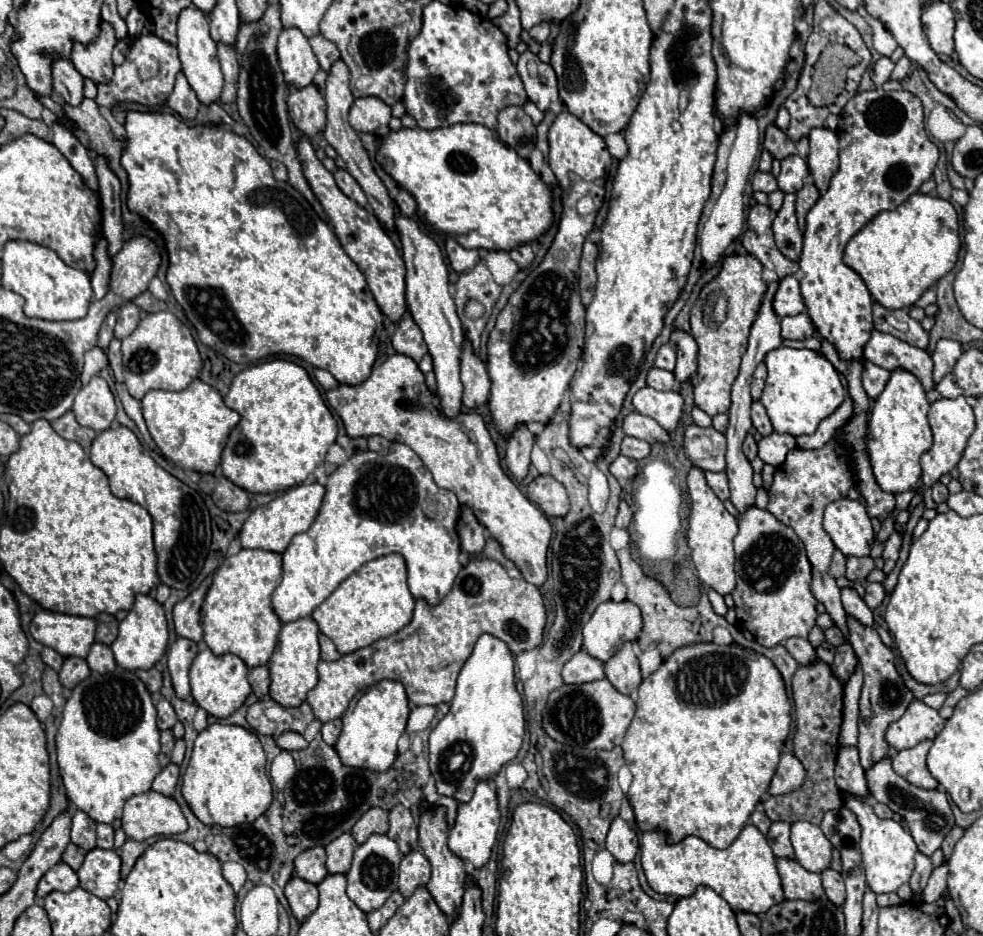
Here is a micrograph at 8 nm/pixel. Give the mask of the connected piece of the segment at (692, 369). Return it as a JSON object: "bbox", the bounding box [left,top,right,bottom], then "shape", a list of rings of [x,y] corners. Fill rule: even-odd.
{"bbox":[670,329,698,383],"shape":[[[674,329],[670,339],[676,343],[676,353],[678,353],[678,363],[676,363],[676,369],[674,369],[674,375],[676,379],[682,383],[686,379],[690,379],[694,373],[696,373],[696,353],[698,353],[698,347],[696,347],[696,341],[690,333],[686,331],[680,331],[680,329]]]}

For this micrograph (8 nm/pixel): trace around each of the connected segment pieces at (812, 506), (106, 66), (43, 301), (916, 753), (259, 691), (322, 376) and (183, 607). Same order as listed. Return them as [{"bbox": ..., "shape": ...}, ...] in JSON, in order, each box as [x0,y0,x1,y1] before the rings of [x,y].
[{"bbox":[768,439,854,635],"shape":[[[832,439],[822,449],[810,449],[810,451],[792,449],[788,453],[786,461],[776,469],[774,483],[768,489],[770,491],[768,511],[776,519],[780,519],[784,525],[792,527],[796,531],[796,535],[802,539],[802,543],[806,545],[808,561],[812,565],[812,593],[826,607],[828,615],[834,619],[836,627],[840,627],[844,631],[844,635],[848,635],[846,611],[840,601],[840,589],[838,589],[834,577],[828,573],[830,559],[832,559],[832,553],[836,547],[834,547],[830,535],[822,529],[822,513],[828,503],[840,499],[840,497],[846,497],[848,489],[852,485],[854,485],[854,479],[850,473],[846,449],[836,439]]]},{"bbox":[70,21,116,83],"shape":[[[100,21],[100,33],[96,41],[90,41],[88,45],[84,43],[74,43],[70,59],[74,67],[80,71],[82,77],[90,77],[96,83],[108,83],[112,79],[114,63],[110,59],[112,49],[116,45],[116,35],[114,27],[108,21]]]},{"bbox":[2,241,94,321],"shape":[[[8,241],[2,251],[2,287],[10,289],[26,299],[24,313],[36,319],[70,321],[82,319],[88,313],[94,297],[90,277],[66,265],[52,249],[30,241]]]},{"bbox":[892,741,938,789],"shape":[[[920,741],[916,747],[910,749],[902,749],[896,755],[892,755],[892,767],[894,771],[904,777],[906,781],[910,781],[916,787],[922,789],[936,789],[938,781],[932,777],[932,773],[926,767],[926,753],[930,749],[932,741]]]},{"bbox":[248,665,270,699],"shape":[[[260,665],[260,667],[252,667],[248,671],[248,681],[252,685],[252,691],[258,699],[268,695],[268,687],[270,687],[270,675],[268,675],[268,667]]]},{"bbox":[316,369,340,389],"shape":[[[316,369],[316,381],[324,387],[324,389],[336,389],[336,387],[340,387],[340,383],[326,371],[326,369]]]},{"bbox":[174,575,212,643],"shape":[[[208,575],[198,589],[194,589],[186,599],[174,605],[174,631],[180,637],[188,637],[196,643],[202,641],[202,625],[200,625],[200,607],[206,597],[206,591],[212,583],[212,575]]]}]

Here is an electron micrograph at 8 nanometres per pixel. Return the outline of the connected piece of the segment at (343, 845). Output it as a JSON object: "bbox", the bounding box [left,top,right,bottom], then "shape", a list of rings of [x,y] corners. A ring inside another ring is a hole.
{"bbox":[326,833,358,873],"shape":[[[342,833],[334,841],[330,841],[326,845],[326,853],[328,853],[326,867],[328,867],[328,871],[330,873],[348,873],[348,869],[352,865],[352,853],[356,847],[358,847],[358,843],[352,837],[352,833]]]}

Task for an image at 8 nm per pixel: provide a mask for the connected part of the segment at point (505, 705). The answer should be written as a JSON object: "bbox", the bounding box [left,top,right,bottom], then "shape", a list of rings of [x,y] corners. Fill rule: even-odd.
{"bbox":[430,633,526,803],"shape":[[[482,633],[474,645],[472,655],[468,657],[458,675],[456,695],[450,703],[450,711],[440,719],[440,723],[430,733],[430,771],[436,777],[438,793],[450,795],[460,803],[470,801],[474,787],[480,781],[496,777],[502,765],[506,765],[518,755],[524,733],[526,733],[524,707],[514,681],[514,653],[498,637]]]}

